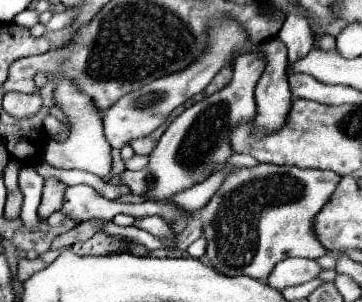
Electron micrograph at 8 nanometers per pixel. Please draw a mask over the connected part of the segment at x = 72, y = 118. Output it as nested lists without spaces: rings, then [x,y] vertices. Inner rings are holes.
[[[61,79],[55,85],[55,103],[69,121],[69,136],[64,142],[47,140],[41,151],[42,160],[56,168],[83,169],[101,179],[107,179],[111,173],[111,145],[103,135],[101,111],[93,105],[93,99],[79,93],[73,81]]]

